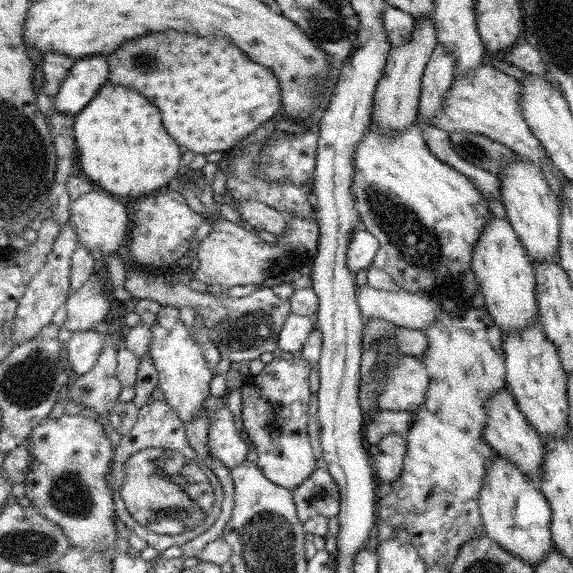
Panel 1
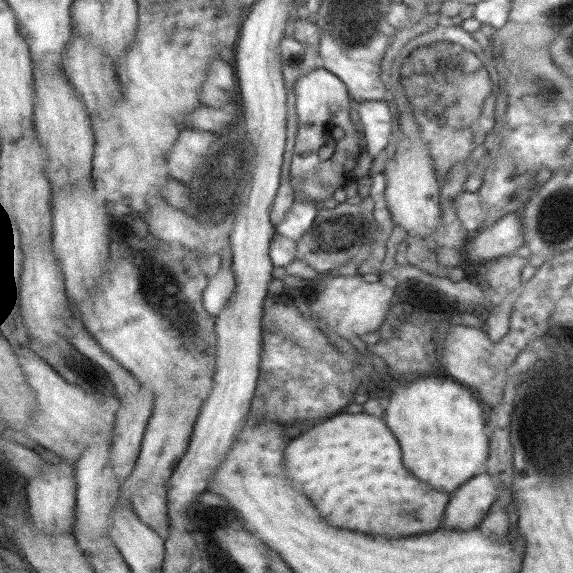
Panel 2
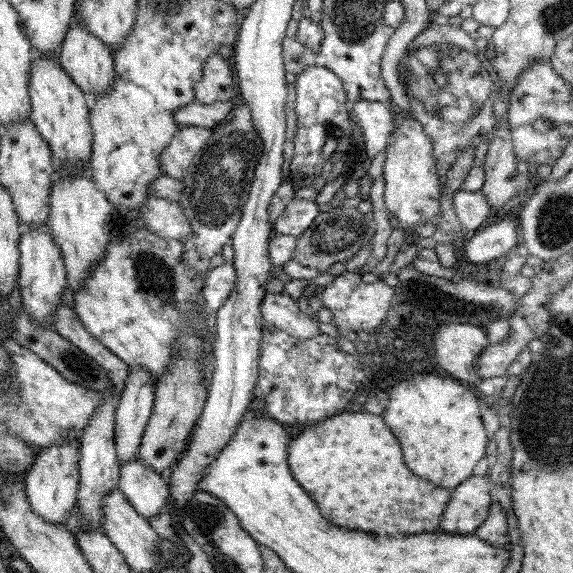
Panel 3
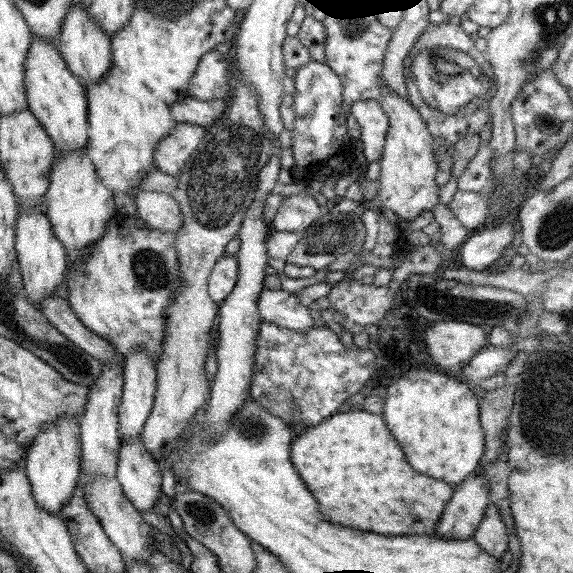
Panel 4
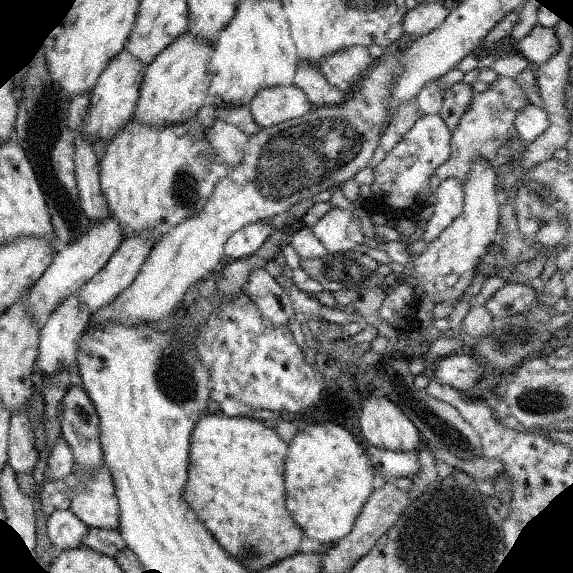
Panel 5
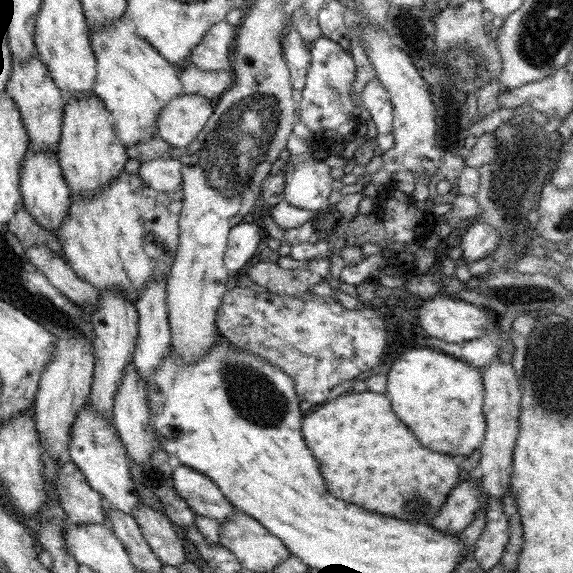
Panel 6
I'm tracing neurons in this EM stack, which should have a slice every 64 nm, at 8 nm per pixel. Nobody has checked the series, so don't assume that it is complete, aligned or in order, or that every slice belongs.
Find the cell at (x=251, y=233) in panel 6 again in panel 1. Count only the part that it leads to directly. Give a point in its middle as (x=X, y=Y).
(x=364, y=246)

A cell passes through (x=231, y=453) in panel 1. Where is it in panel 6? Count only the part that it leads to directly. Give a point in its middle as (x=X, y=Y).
(x=374, y=99)

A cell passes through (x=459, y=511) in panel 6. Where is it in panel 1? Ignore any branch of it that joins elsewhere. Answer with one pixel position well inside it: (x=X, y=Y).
(x=84, y=80)

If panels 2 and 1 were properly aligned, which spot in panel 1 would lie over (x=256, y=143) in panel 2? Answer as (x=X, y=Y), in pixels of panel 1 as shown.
(x=346, y=407)

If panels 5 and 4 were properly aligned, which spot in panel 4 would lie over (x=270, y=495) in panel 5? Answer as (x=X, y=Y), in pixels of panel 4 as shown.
(x=396, y=465)

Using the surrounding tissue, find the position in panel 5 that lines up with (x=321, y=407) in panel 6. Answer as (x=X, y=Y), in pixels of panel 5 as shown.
(x=226, y=416)

